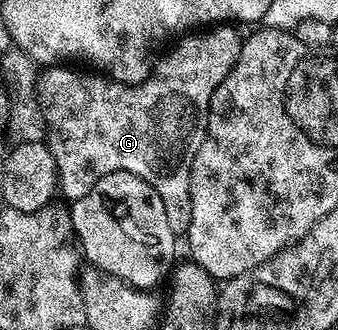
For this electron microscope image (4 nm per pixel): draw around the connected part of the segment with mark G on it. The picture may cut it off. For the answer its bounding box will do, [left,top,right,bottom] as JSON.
[39,23,242,234]

